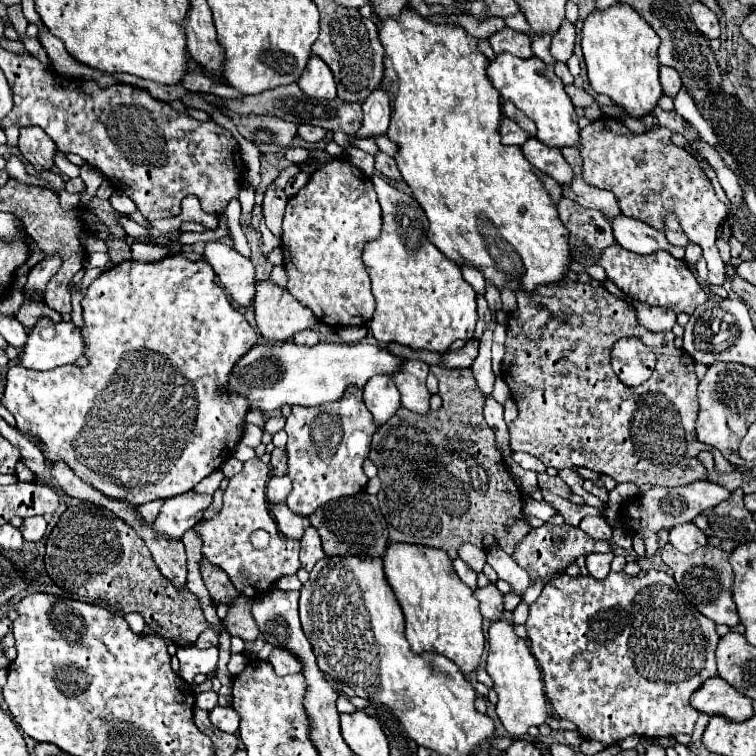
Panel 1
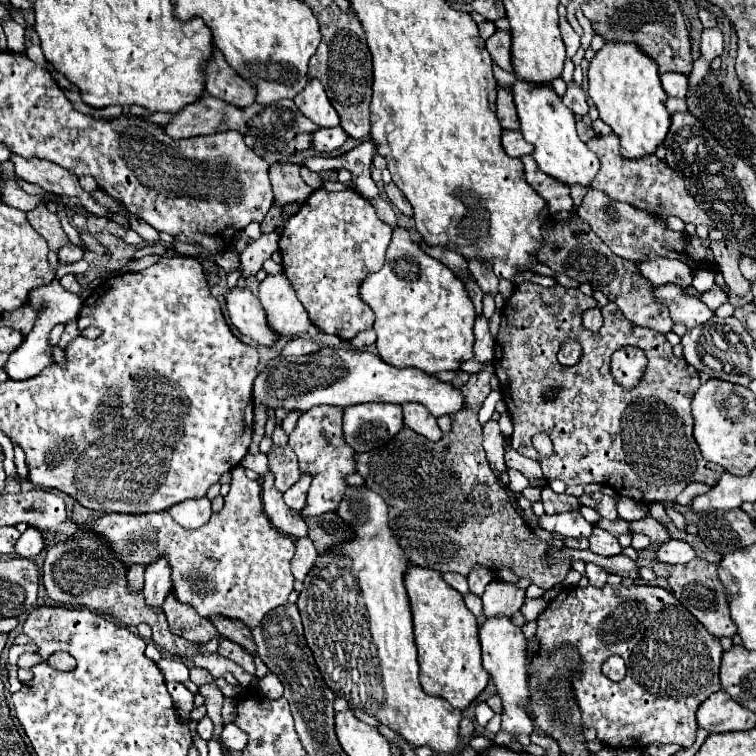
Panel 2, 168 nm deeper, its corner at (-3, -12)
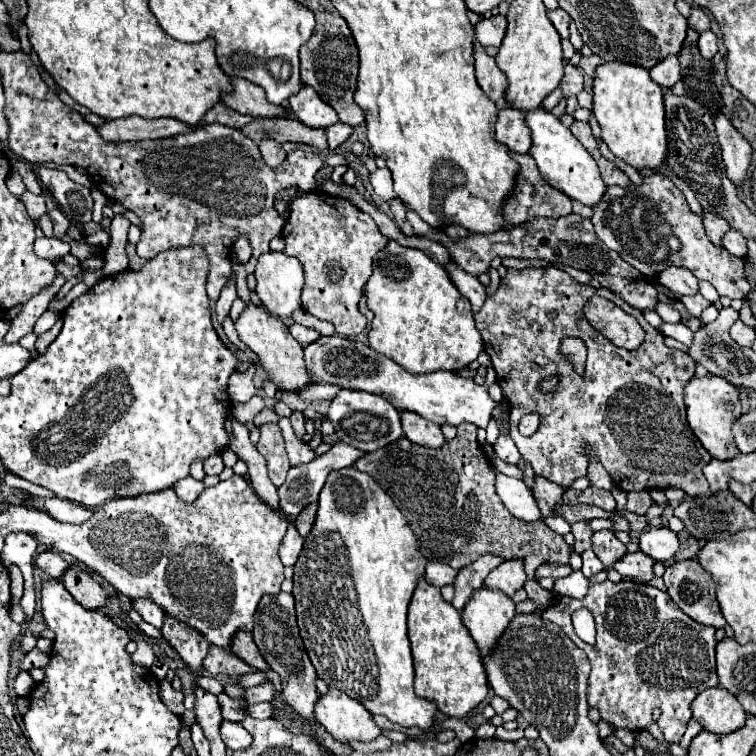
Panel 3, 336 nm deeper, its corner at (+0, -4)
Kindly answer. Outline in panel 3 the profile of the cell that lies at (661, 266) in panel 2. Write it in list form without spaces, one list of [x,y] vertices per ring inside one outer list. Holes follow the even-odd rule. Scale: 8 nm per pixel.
[[[679,266],[665,268],[663,272],[659,272],[657,280],[659,284],[663,284],[667,290],[671,290],[677,296],[695,294],[699,290],[697,278],[691,272],[687,272],[687,268],[679,268]]]

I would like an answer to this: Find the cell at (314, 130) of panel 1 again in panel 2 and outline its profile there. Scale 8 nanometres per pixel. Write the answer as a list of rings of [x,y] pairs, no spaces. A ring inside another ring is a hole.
[[[336,126],[336,128],[320,128],[314,132],[314,144],[312,148],[316,152],[334,152],[346,142],[346,132]]]

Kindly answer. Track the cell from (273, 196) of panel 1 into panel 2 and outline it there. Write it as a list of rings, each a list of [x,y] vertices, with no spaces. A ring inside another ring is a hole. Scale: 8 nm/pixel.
[[[274,164],[274,166],[270,166],[270,182],[272,182],[276,204],[304,202],[312,192],[312,188],[300,178],[298,164]]]

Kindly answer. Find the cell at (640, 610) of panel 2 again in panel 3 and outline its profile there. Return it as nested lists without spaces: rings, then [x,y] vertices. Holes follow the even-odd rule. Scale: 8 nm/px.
[[[605,580],[601,584],[591,584],[589,592],[583,600],[575,600],[569,596],[557,596],[555,604],[551,604],[541,618],[547,622],[553,622],[561,626],[561,630],[581,648],[585,654],[589,654],[591,660],[591,676],[587,686],[587,702],[589,708],[597,708],[601,714],[601,720],[611,724],[615,730],[627,728],[627,730],[645,730],[653,722],[659,724],[659,728],[665,734],[665,740],[669,744],[677,744],[687,728],[687,722],[691,720],[691,702],[701,694],[703,690],[717,686],[717,666],[715,666],[715,628],[703,626],[695,622],[691,616],[687,616],[679,606],[675,606],[673,600],[669,600],[669,594],[643,584],[635,580],[621,580],[611,582]],[[577,608],[591,610],[595,624],[597,624],[597,642],[591,646],[583,642],[571,624],[571,614]]]

